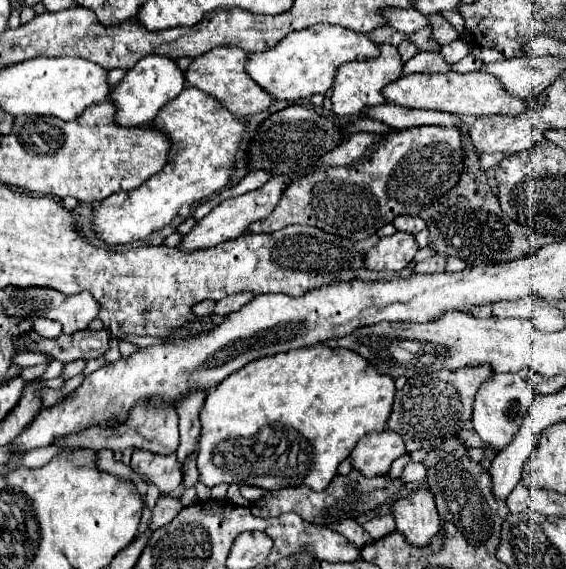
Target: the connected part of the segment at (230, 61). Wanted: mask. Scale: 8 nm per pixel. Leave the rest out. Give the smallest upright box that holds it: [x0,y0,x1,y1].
[186,46,274,118]

